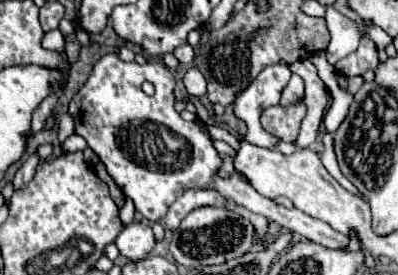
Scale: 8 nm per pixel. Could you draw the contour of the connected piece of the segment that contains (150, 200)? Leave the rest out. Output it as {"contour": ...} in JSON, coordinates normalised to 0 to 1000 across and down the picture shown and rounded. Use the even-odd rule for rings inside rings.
{"contour":[[[269,196],[234,240],[234,269],[214,313],[173,371],[173,415],[188,429],[188,480],[209,495],[224,538],[254,575],[294,676],[339,735],[344,771],[354,771],[369,800],[394,807],[465,691],[545,691],[570,735],[590,735],[641,778],[656,778],[676,807],[756,851],[791,887],[832,909],[867,909],[877,895],[877,865],[837,836],[822,807],[656,713],[626,662],[611,662],[601,633],[555,647],[555,567],[535,538],[530,502],[490,444],[465,444],[440,407],[435,320],[440,291],[415,233],[319,233],[299,218],[294,196]],[[359,298],[379,298],[389,313],[384,349],[359,335]]]}

